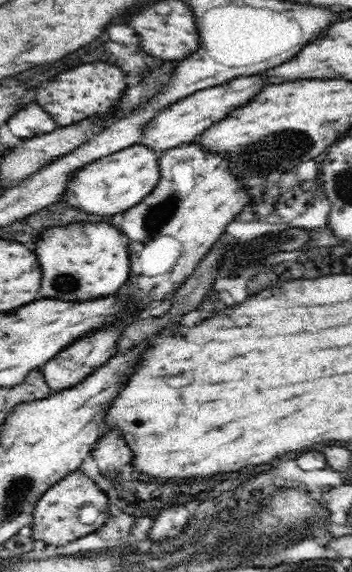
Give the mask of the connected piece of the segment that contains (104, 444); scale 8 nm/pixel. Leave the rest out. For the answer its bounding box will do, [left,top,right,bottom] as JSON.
[94,430,132,478]

